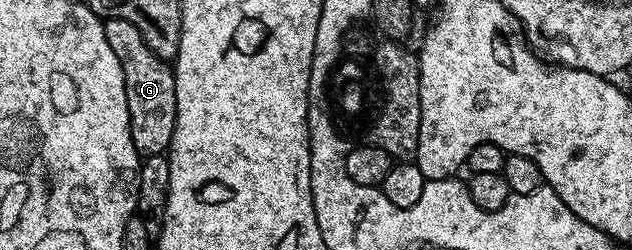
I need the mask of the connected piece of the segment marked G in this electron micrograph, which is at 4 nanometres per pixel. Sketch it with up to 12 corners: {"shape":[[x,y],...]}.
{"shape":[[104,20],[123,69],[131,141],[165,155],[177,120],[174,68],[131,21]]}

